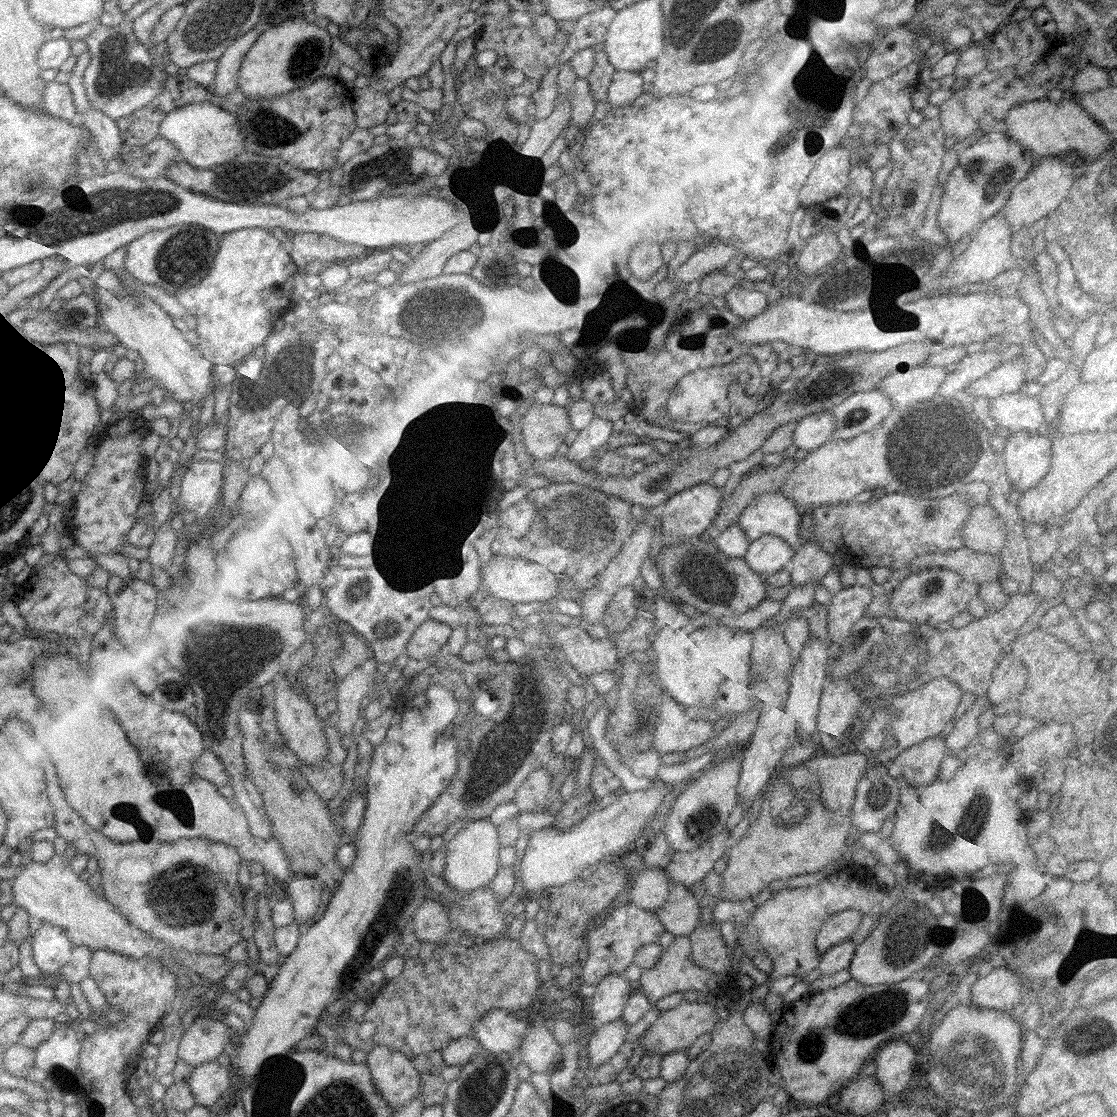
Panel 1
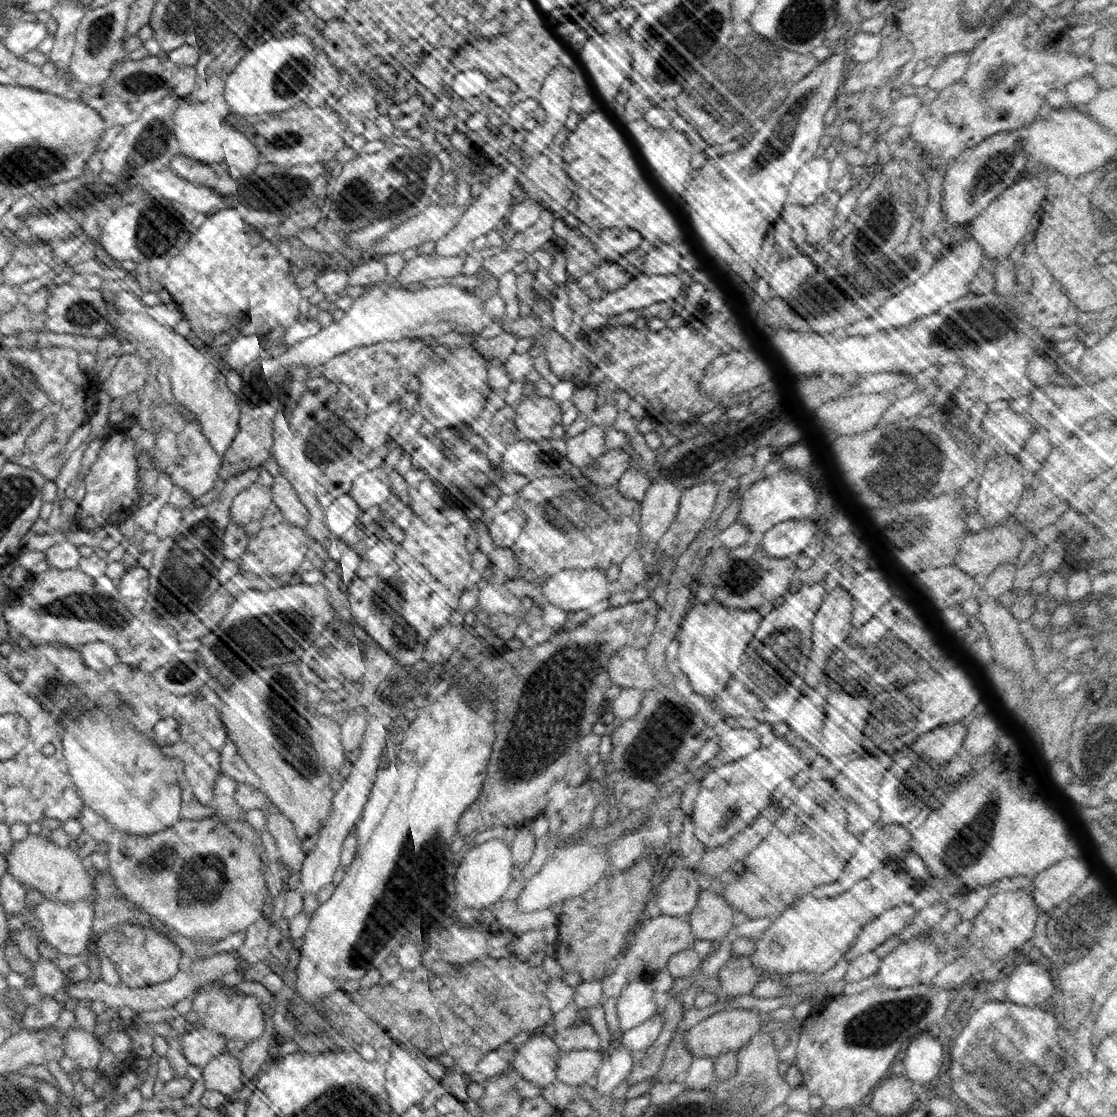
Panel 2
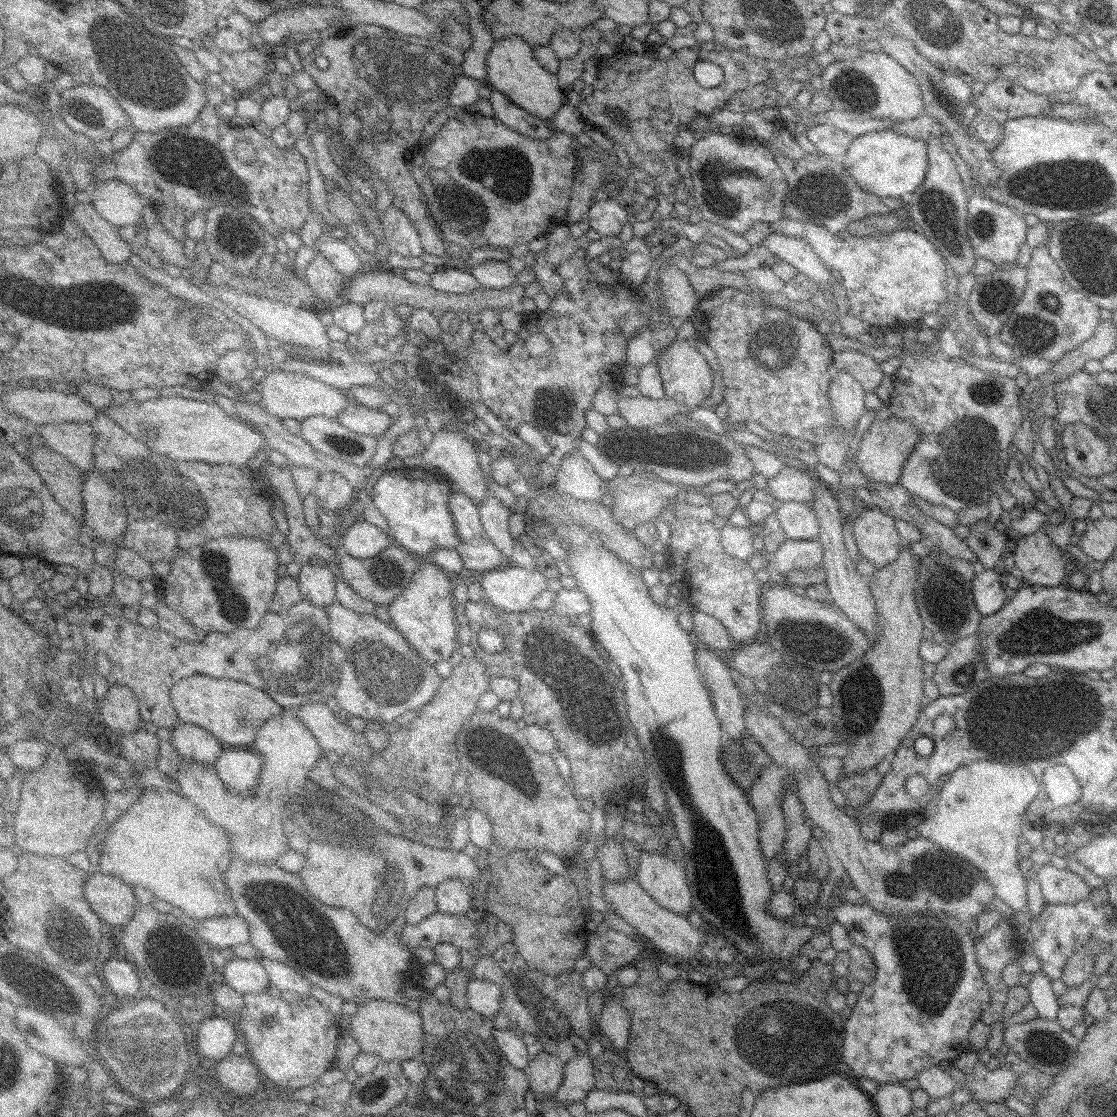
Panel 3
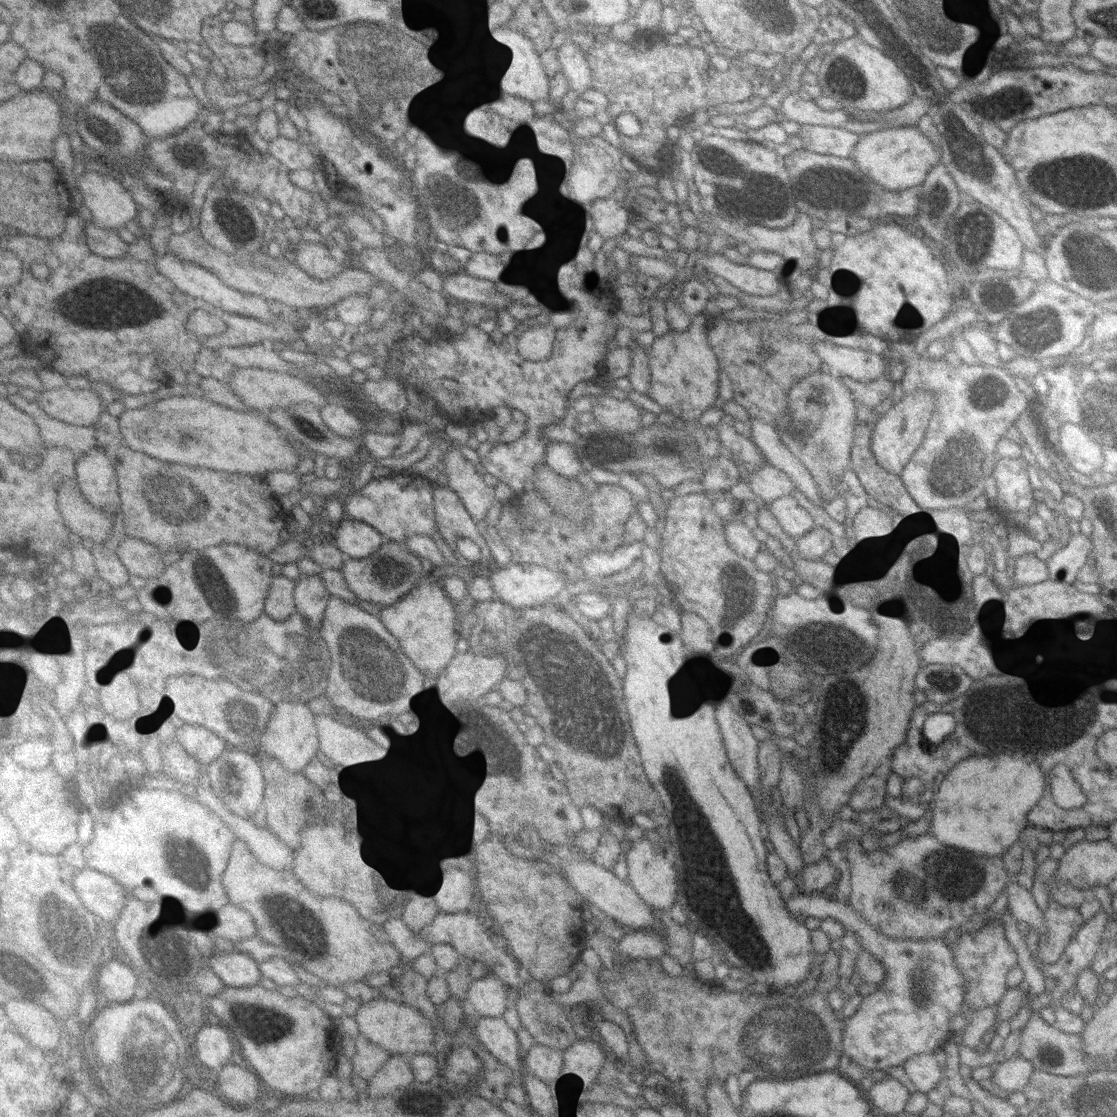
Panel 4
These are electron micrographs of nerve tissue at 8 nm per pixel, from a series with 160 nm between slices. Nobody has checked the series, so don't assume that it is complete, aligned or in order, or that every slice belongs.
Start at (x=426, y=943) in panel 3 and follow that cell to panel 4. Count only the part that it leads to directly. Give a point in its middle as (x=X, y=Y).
(x=464, y=932)

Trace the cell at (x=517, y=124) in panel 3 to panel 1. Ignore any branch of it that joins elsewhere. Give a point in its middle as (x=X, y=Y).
(x=624, y=87)

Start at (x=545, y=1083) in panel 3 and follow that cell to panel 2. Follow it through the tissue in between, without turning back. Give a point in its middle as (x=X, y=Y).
(x=574, y=1068)

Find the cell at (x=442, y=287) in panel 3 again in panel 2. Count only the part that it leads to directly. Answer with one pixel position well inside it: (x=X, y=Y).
(x=640, y=292)

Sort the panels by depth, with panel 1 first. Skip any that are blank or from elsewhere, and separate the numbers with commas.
1, 2, 4, 3

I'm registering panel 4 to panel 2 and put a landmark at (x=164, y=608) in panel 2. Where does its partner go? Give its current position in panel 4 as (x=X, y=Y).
(x=952, y=622)

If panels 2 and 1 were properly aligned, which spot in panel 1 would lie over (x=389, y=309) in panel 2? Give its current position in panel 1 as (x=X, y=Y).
(x=394, y=302)

